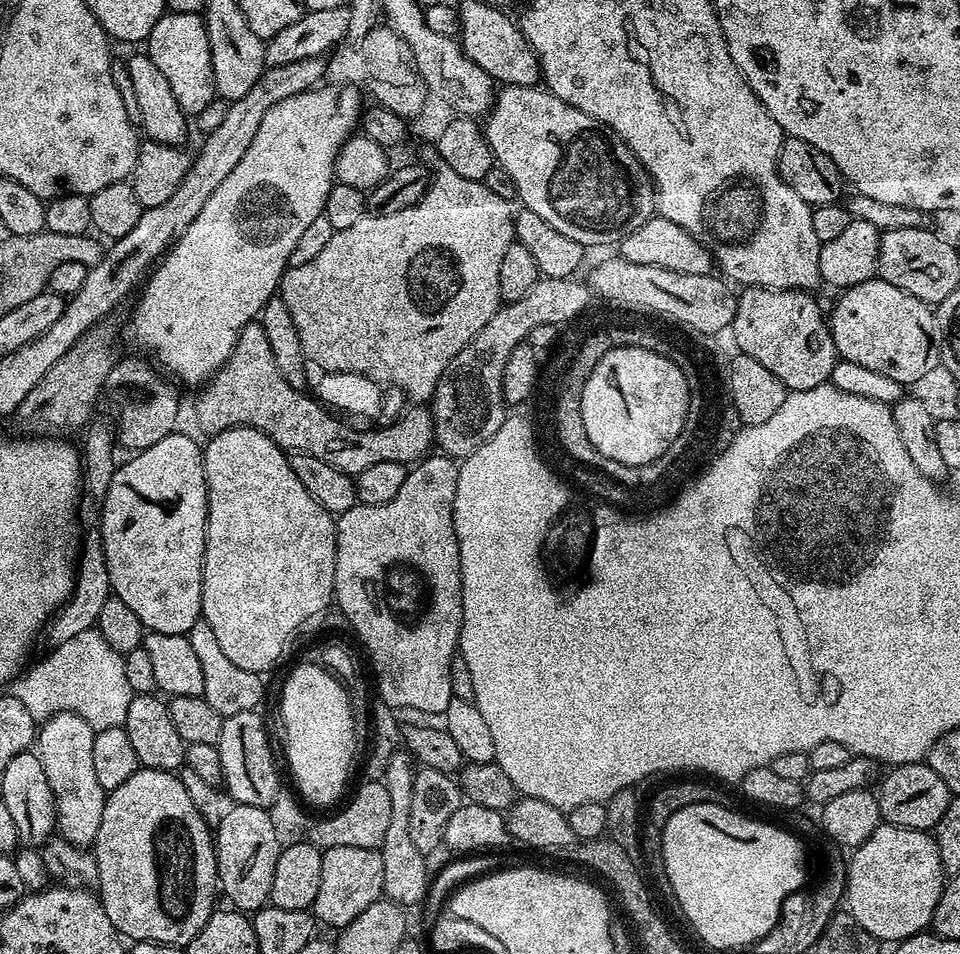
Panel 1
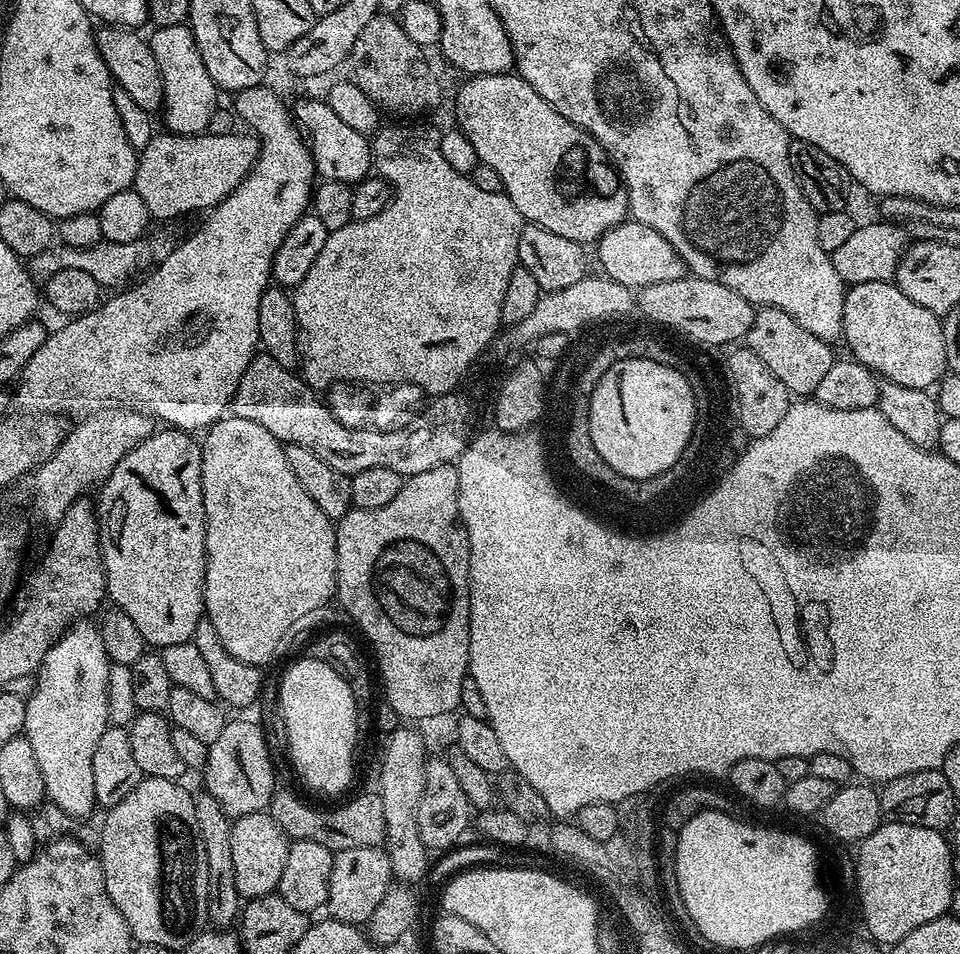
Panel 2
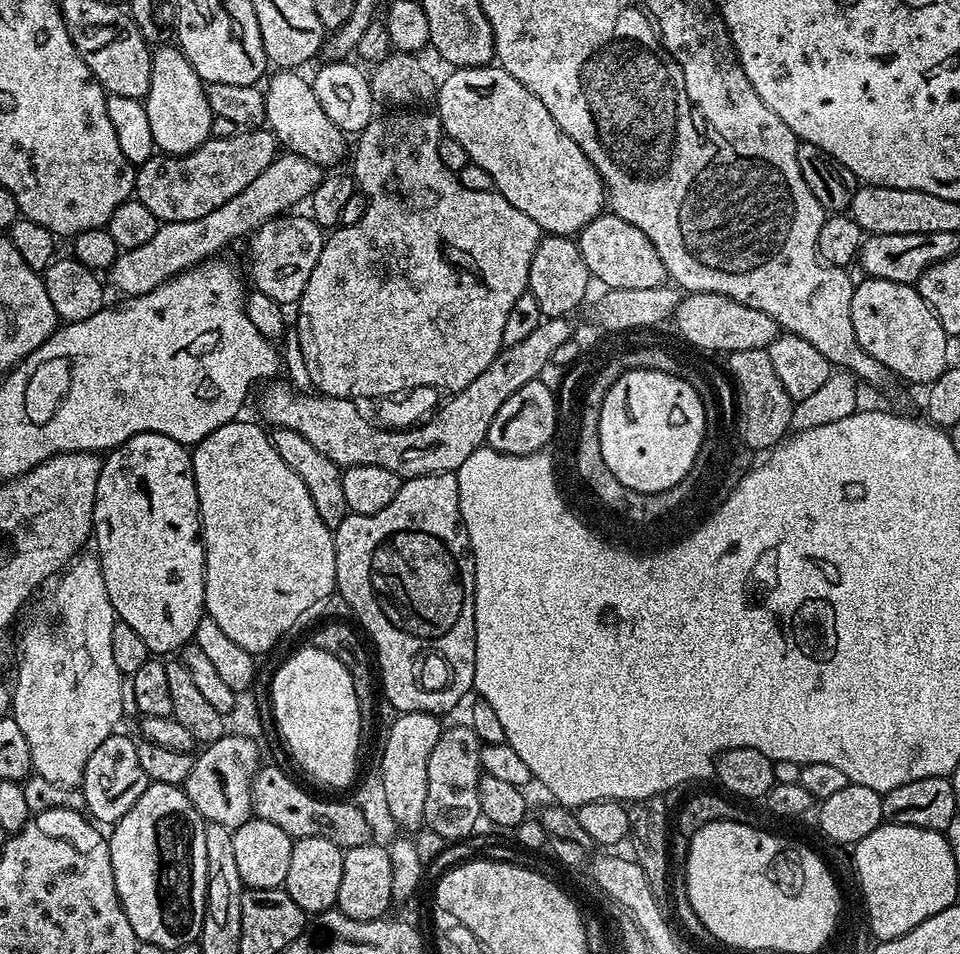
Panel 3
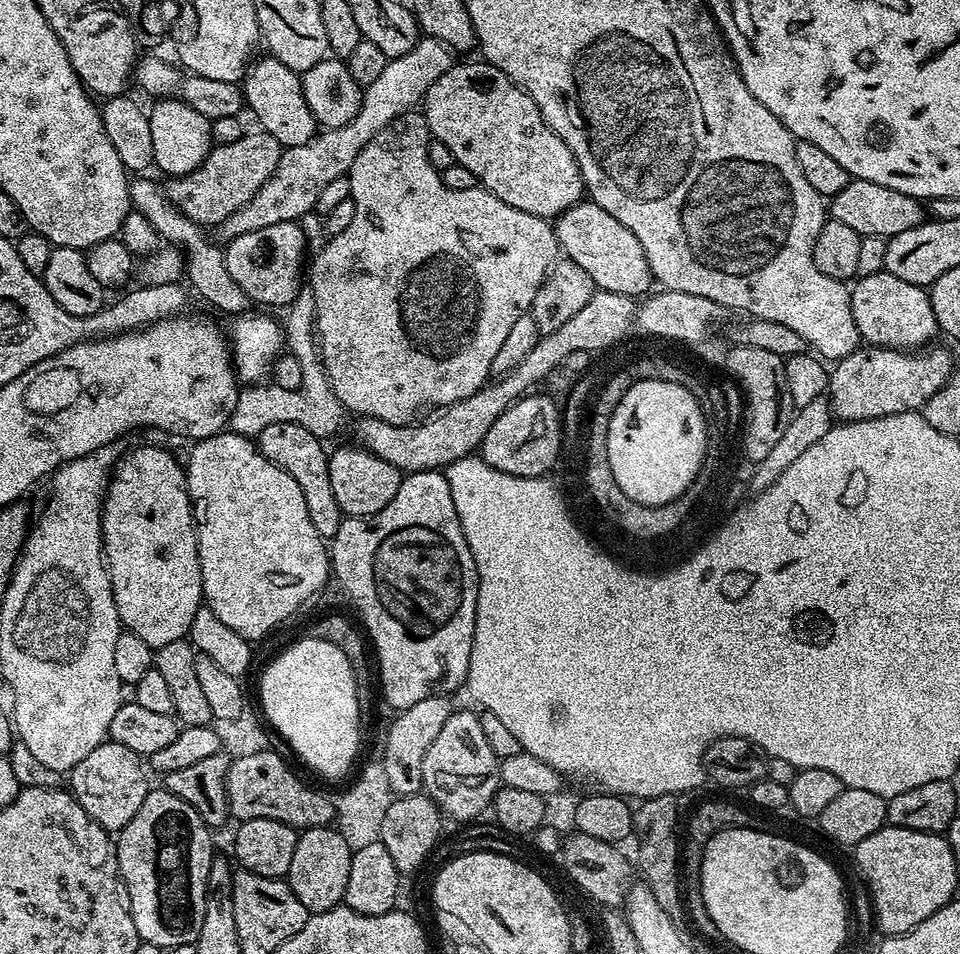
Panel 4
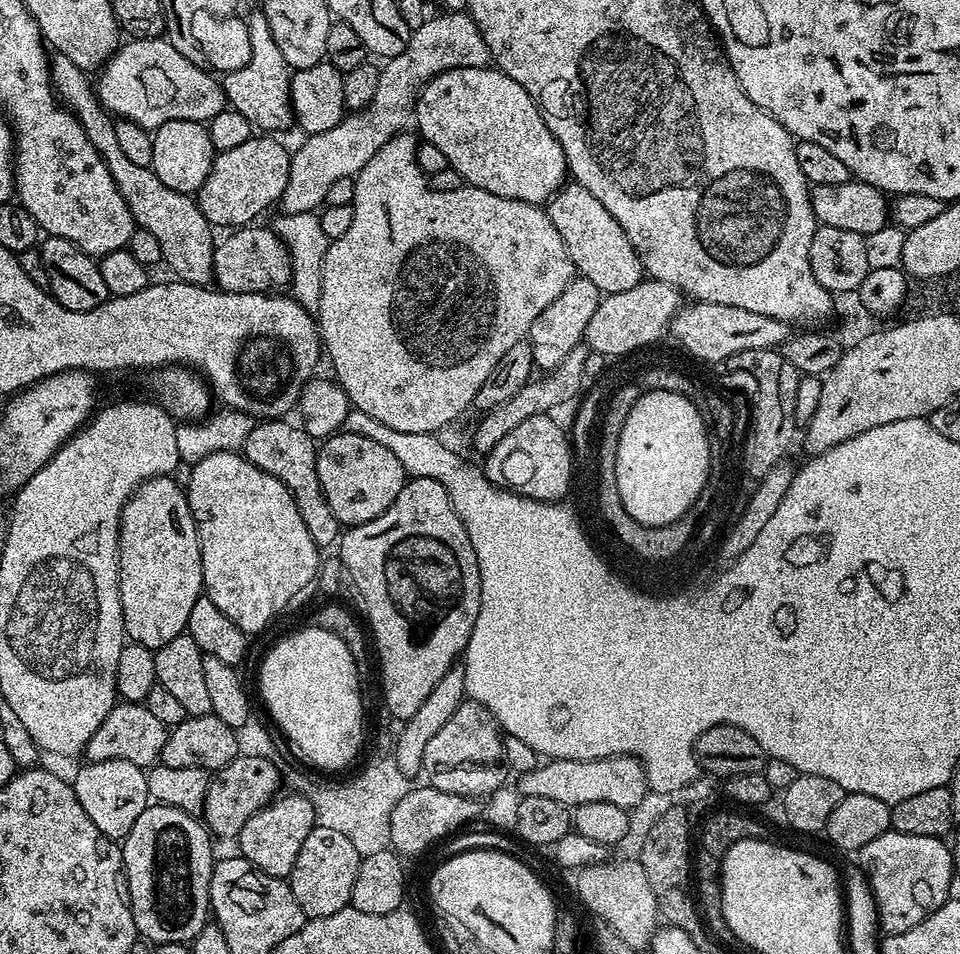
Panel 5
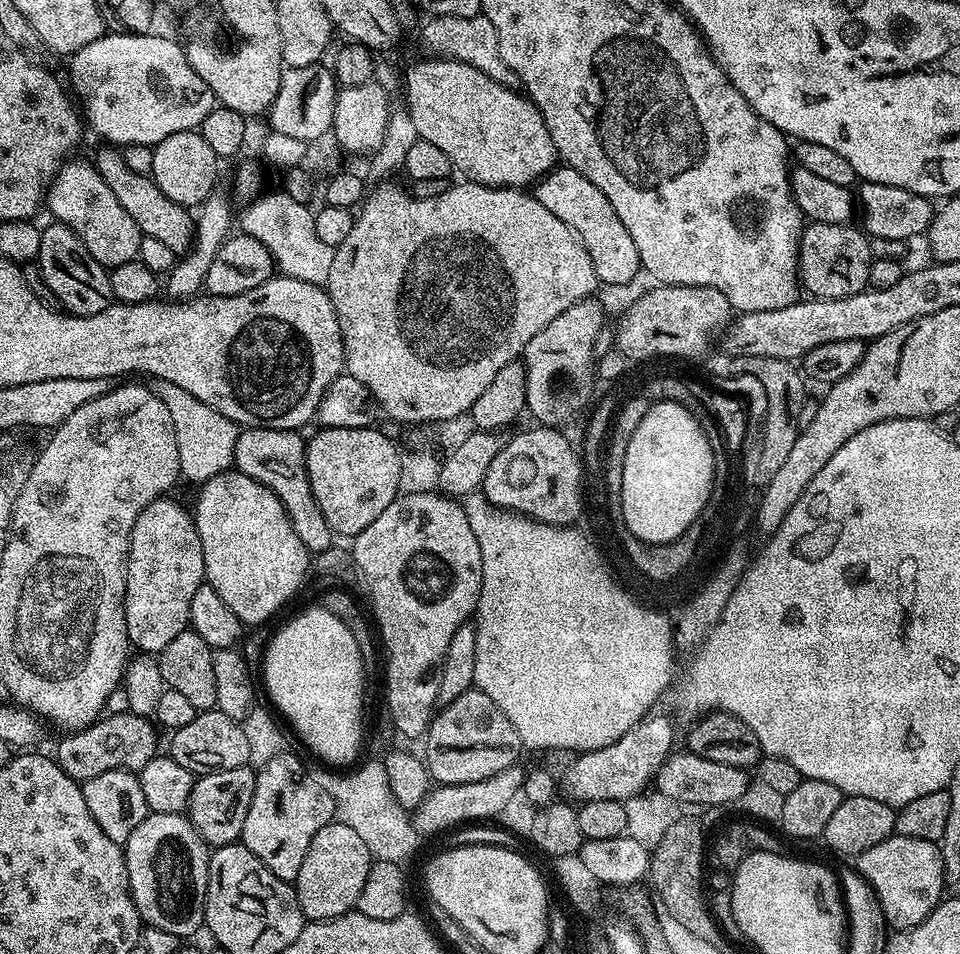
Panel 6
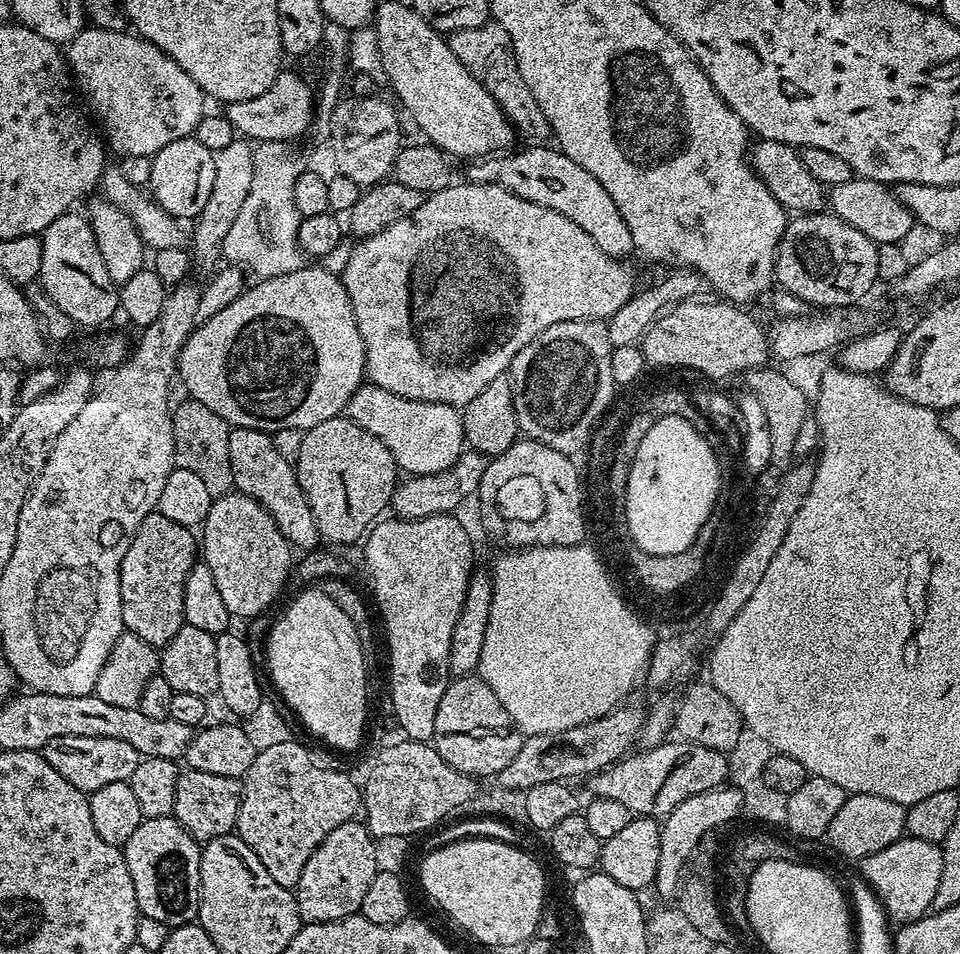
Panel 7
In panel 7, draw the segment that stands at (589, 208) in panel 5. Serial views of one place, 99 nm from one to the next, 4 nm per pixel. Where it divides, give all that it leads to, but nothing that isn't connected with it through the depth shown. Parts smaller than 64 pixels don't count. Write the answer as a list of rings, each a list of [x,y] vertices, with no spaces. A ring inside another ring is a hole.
[[[532,146],[521,152],[505,151],[503,154],[489,154],[477,159],[469,170],[467,179],[478,184],[497,184],[518,198],[526,198],[526,202],[534,202],[538,206],[546,206],[582,226],[590,238],[603,252],[617,258],[628,258],[633,255],[634,238],[630,238],[630,230],[622,214],[618,214],[618,206],[614,206],[614,198],[606,194],[602,182],[590,174],[590,170],[582,170],[578,162],[557,150],[555,147]],[[505,155],[505,156],[504,156]]]

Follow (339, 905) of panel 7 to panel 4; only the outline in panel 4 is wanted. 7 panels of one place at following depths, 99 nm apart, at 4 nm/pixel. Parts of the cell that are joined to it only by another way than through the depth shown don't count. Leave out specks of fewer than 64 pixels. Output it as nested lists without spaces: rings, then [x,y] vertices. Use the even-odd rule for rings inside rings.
[[[335,827],[305,828],[297,835],[286,883],[290,890],[294,890],[294,898],[306,906],[308,913],[325,912],[343,901],[346,881],[350,878],[352,854],[346,838]]]

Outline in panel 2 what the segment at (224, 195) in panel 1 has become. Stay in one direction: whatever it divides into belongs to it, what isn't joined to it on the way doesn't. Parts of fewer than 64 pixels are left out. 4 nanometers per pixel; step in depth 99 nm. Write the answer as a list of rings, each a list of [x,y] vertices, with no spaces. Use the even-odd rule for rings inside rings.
[[[268,86],[247,88],[237,92],[234,100],[236,100],[234,111],[237,117],[243,123],[245,120],[253,128],[249,129],[255,133],[260,141],[260,157],[256,160],[254,167],[249,170],[247,178],[221,204],[211,209],[203,217],[203,219],[205,218],[204,225],[193,236],[188,237],[178,248],[173,247],[168,255],[143,277],[145,280],[137,288],[132,288],[133,286],[125,287],[123,290],[109,295],[112,296],[109,300],[107,297],[103,302],[97,304],[91,312],[85,312],[82,316],[64,322],[64,325],[57,332],[55,330],[49,331],[46,342],[42,342],[42,346],[38,346],[34,358],[30,358],[30,362],[18,377],[20,389],[17,390],[16,396],[28,407],[25,409],[35,410],[40,414],[64,414],[60,412],[69,412],[70,415],[76,416],[75,418],[80,418],[85,414],[95,413],[92,412],[95,408],[104,408],[107,404],[112,404],[117,400],[120,404],[129,404],[132,408],[141,408],[139,410],[141,413],[155,418],[159,423],[161,420],[161,425],[169,428],[179,428],[180,431],[189,434],[207,430],[216,421],[224,419],[229,411],[234,394],[238,390],[238,382],[242,378],[242,374],[246,374],[250,362],[258,354],[258,345],[260,344],[258,302],[262,302],[262,294],[270,286],[272,263],[282,246],[282,242],[290,234],[290,230],[309,211],[310,205],[313,203],[314,181],[317,179],[316,162],[312,159],[311,151],[306,147],[305,137],[302,135],[293,113],[289,109],[288,112],[284,109],[283,102],[268,89]]]

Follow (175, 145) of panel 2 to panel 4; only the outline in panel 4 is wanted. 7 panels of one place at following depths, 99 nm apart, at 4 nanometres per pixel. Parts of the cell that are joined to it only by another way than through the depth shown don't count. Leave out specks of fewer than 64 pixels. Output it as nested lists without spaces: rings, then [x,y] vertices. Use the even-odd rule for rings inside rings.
[[[255,131],[238,138],[238,142],[215,145],[198,170],[185,176],[173,176],[167,181],[166,191],[170,202],[178,206],[183,216],[201,226],[218,226],[230,218],[230,214],[246,206],[250,198],[254,198],[254,194],[266,186],[270,174],[274,174],[278,166],[282,146],[268,132]]]

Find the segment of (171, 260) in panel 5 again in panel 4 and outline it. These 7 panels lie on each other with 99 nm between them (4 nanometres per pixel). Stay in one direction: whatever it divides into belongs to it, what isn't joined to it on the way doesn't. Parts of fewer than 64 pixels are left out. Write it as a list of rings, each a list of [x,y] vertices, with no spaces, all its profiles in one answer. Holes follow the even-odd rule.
[[[136,178],[129,183],[128,189],[133,209],[138,214],[144,215],[154,225],[154,230],[158,230],[161,241],[165,245],[179,248],[186,254],[184,276],[186,281],[188,280],[187,287],[189,289],[192,287],[206,303],[213,304],[220,312],[247,313],[250,308],[248,295],[246,290],[242,290],[242,286],[238,286],[238,282],[234,282],[234,278],[230,278],[230,270],[226,270],[224,248],[219,243],[211,244],[207,234],[204,233],[207,231],[190,218],[183,216],[178,210],[178,206],[174,206],[174,202],[170,202],[167,191],[161,185],[159,188],[154,181],[144,179],[148,178]]]

